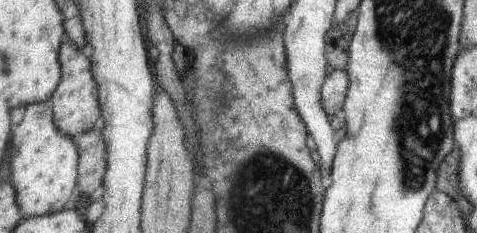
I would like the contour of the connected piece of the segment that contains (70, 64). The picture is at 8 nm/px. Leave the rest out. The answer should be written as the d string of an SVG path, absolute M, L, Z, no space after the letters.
M64 36L59 49L58 61L62 72L60 83L48 100L53 111L53 121L65 136L72 138L93 130L96 122L101 120L101 111L97 100L97 85L94 81L88 51L82 51Z

